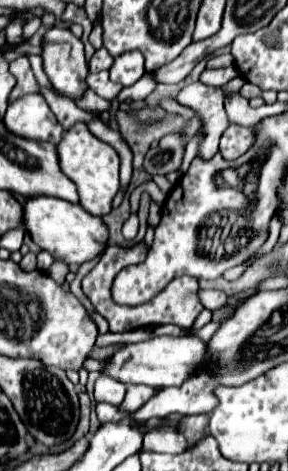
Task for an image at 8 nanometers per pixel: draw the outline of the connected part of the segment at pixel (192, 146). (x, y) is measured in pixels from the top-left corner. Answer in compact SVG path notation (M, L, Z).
M199 130L187 144L183 158L183 163L180 168L182 174L186 173L186 171L190 166L190 163L196 157L196 153L198 152L200 141L202 141L202 137L203 137L203 133L202 131Z

